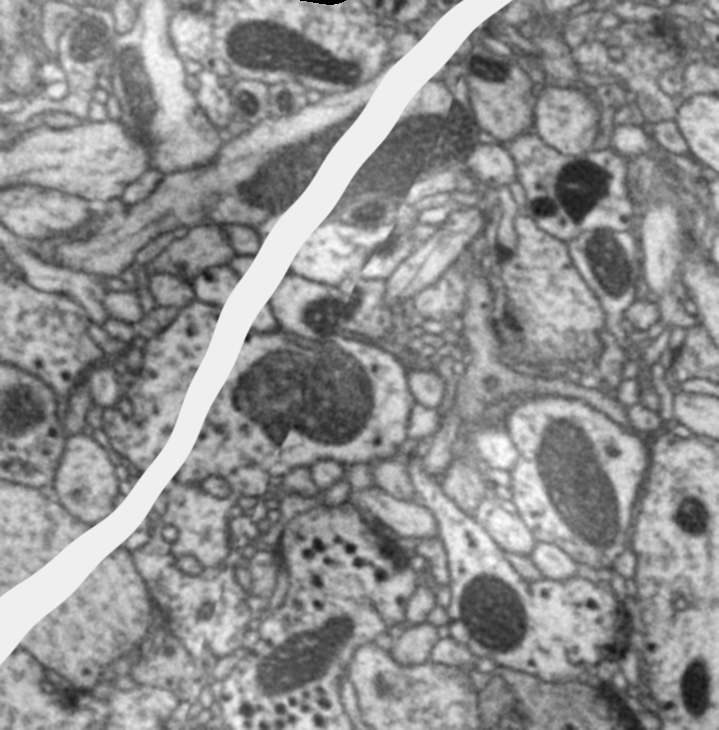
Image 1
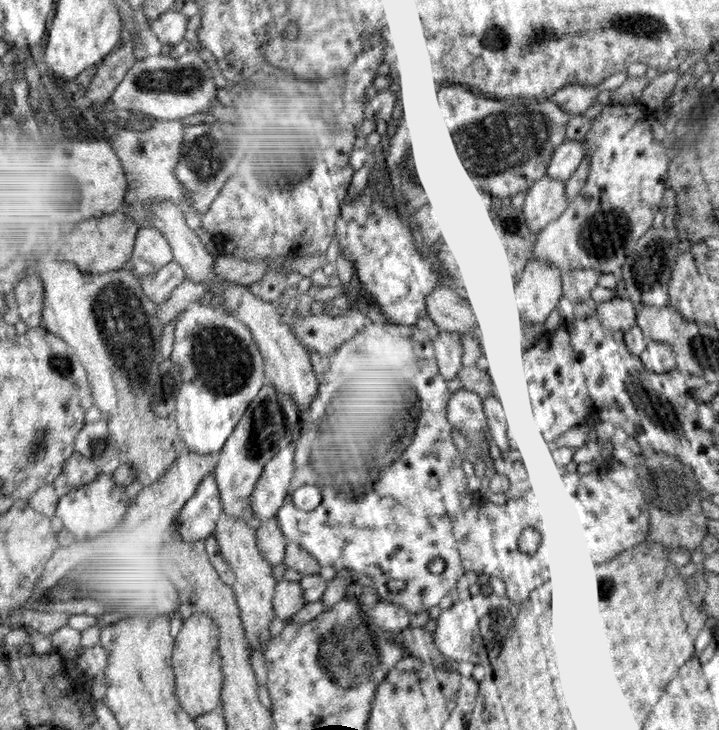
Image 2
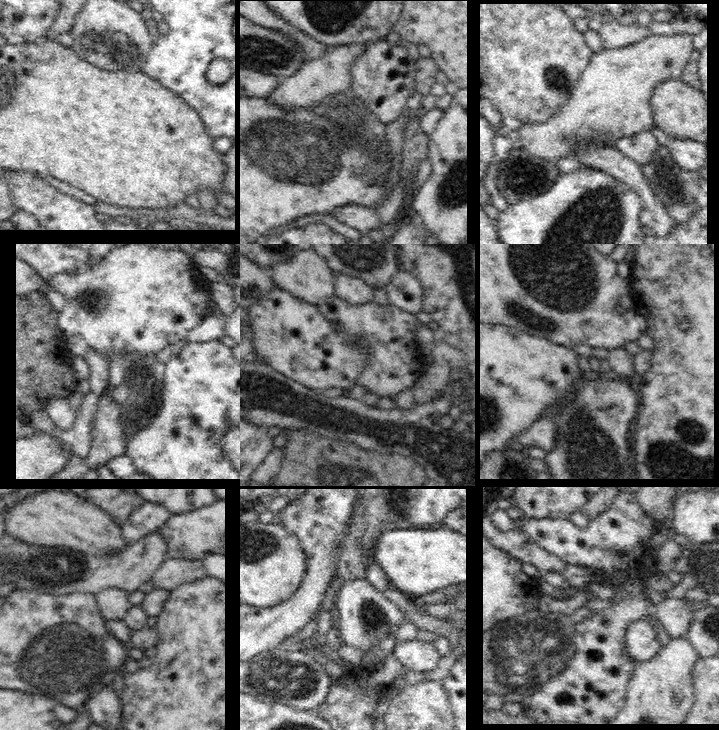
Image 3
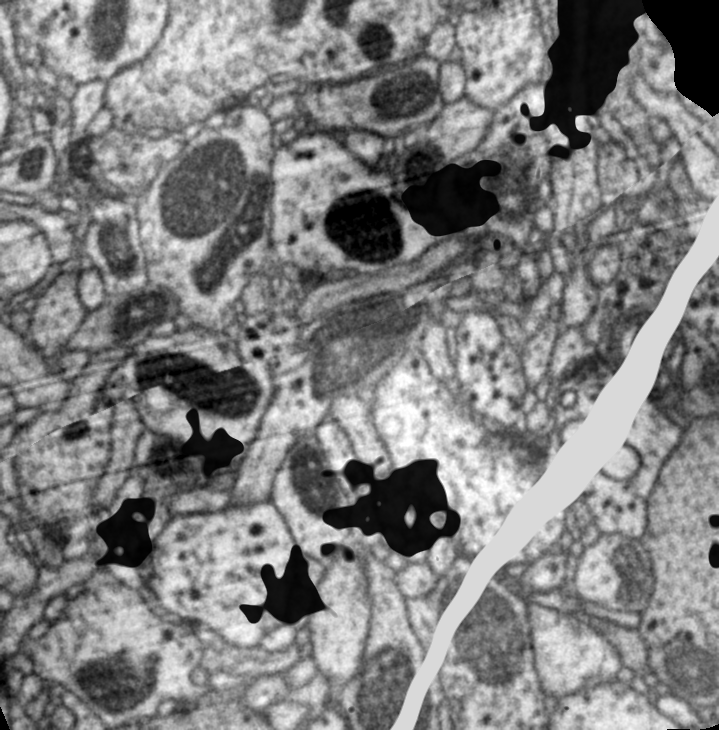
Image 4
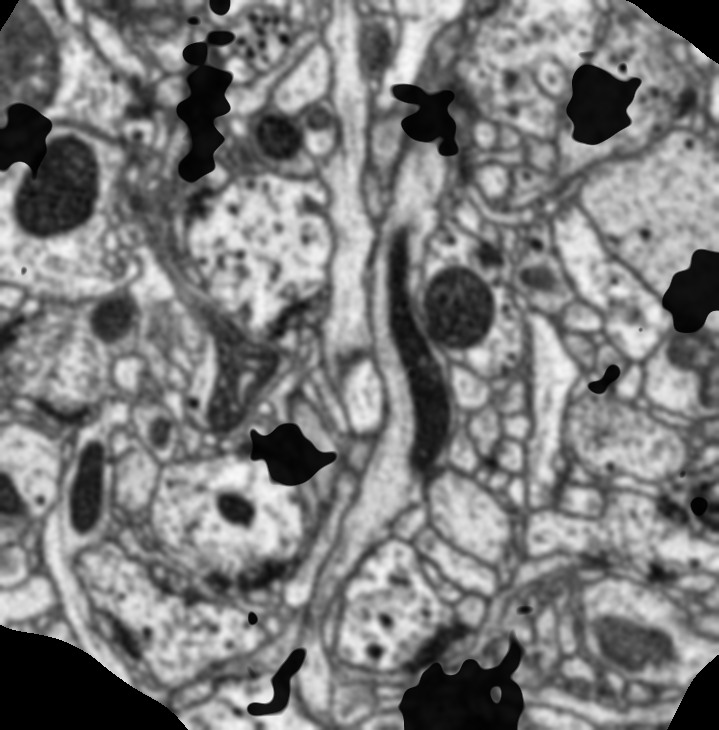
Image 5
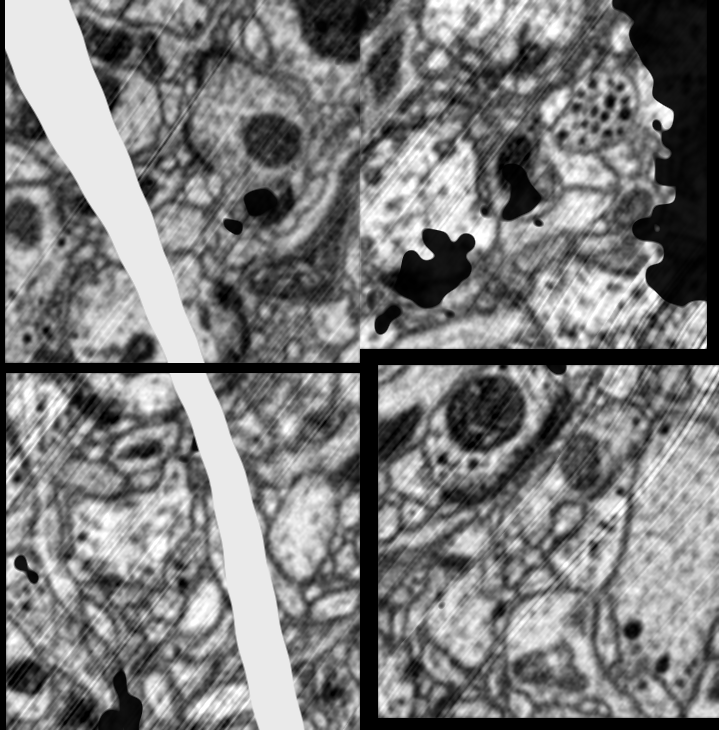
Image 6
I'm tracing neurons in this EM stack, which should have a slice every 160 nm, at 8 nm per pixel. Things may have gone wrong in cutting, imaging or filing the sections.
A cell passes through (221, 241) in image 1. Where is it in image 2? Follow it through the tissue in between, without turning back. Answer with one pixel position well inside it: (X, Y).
(254, 589)

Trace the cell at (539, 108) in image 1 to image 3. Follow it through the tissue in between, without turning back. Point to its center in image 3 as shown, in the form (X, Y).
(261, 564)

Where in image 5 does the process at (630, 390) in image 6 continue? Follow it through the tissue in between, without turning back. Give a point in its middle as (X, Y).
(494, 180)

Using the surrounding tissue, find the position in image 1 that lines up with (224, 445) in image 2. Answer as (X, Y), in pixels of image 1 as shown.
(300, 268)

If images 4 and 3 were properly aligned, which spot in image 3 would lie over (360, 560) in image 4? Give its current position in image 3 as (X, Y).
(143, 564)

